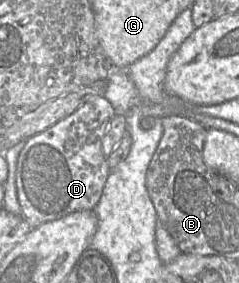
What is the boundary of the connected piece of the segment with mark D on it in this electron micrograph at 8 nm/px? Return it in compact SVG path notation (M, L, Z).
M104 96L92 97L85 104L81 105L74 113L60 120L45 131L36 134L25 141L24 147L21 150L16 169L16 188L18 201L21 207L22 217L28 222L32 229L49 221L61 219L73 212L82 210L94 210L101 198L103 188L110 174L107 157L102 152L102 139L107 132L107 129L115 116L115 111L111 103Z

